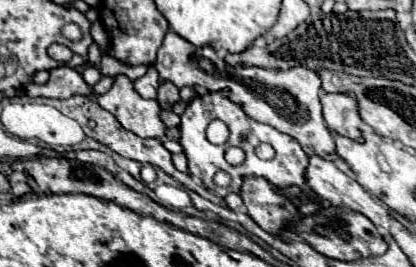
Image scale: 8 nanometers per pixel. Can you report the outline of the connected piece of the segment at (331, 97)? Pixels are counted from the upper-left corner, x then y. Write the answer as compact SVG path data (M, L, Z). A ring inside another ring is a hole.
M322 92L322 114L330 132L348 136L354 142L364 142L360 126L364 124L358 112L358 100L350 94Z

